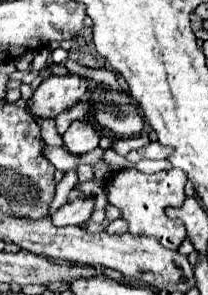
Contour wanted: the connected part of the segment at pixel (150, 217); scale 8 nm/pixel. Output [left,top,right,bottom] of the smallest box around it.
[104,168,186,250]

